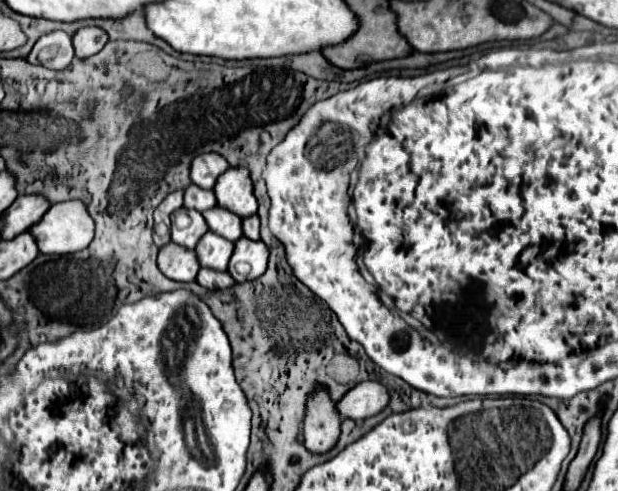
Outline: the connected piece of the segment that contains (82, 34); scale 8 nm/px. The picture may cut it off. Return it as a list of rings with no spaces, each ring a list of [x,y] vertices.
[[[84,26],[72,36],[72,42],[76,58],[88,58],[104,48],[104,44],[108,42],[108,34],[98,26]]]

